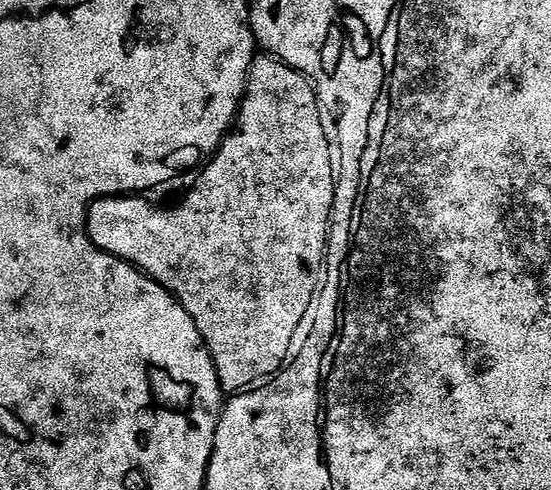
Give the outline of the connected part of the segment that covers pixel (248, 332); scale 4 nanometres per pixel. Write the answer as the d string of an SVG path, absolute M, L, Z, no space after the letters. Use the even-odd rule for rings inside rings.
M269 53L259 54L250 66L250 76L246 79L246 94L242 97L242 106L238 109L238 117L230 134L223 138L217 151L209 156L208 162L197 172L198 180L191 185L190 192L175 207L157 207L156 204L149 203L146 197L135 197L126 193L121 197L109 195L106 199L95 199L86 212L87 236L95 247L102 250L102 254L114 255L123 263L131 263L135 269L145 272L147 277L156 280L158 286L173 295L176 302L184 305L188 317L196 321L196 329L200 329L200 337L210 350L222 390L230 397L264 386L282 370L287 358L290 357L288 355L294 337L301 327L303 330L303 323L311 314L320 291L320 280L324 275L324 264L328 254L328 236L336 186L336 155L332 150L331 136L330 139L326 136L326 123L322 120L322 114L324 111L319 104L314 85L306 76Z

